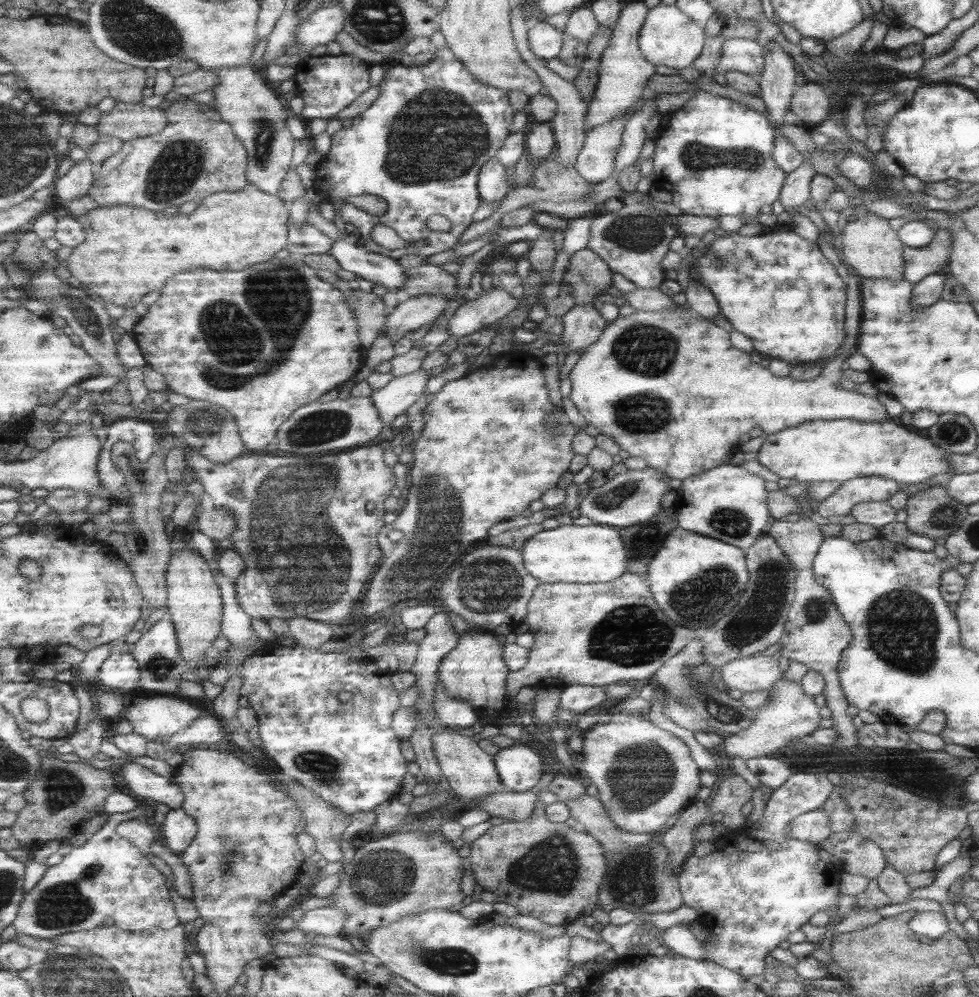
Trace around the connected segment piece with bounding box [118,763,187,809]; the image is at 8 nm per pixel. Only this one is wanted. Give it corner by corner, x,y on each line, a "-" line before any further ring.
128,763
118,768
118,777
143,798
152,798
172,809
182,809
187,799
184,789
173,777
161,776
137,763

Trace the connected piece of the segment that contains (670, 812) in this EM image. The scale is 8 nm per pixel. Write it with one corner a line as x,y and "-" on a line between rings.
612,716
608,723
596,723
583,731
582,756
584,761
577,763
578,771
588,777
588,784
598,789
598,800
606,807
608,816
616,828
638,833
651,834
666,829
669,818
676,817
696,801
701,788
698,765
691,757
687,744
671,732
656,727
642,716

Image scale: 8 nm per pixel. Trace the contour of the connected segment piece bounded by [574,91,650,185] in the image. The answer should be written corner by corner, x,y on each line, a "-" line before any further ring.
647,91
626,117
596,126
586,133
574,169
588,185
598,185
604,183
606,178
616,176
614,157
621,145
623,128
628,118
632,118
632,114
636,114
648,98
650,93

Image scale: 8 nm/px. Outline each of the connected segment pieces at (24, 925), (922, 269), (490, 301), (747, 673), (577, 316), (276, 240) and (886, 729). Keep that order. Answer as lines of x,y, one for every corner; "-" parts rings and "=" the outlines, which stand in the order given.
120,818
110,820
106,828
99,830
85,845
74,848
64,860
53,865
44,875
44,880
25,896
15,928
19,933
28,934
42,940
53,940
69,932
94,930
101,926
117,926
132,932
150,931
155,928
172,930
183,922
177,915
177,908
168,888
166,874
163,874
147,859
145,852
119,832
=
942,227
935,231
930,244
919,248
905,247
904,280
916,284
929,274
946,271
952,252
953,234
=
492,288
491,291
473,295
454,313
449,322
452,338
462,339
482,331
512,312
519,300
501,288
=
762,652
728,661
720,668
720,679
729,690
754,692
769,690
783,677
778,655
767,656
=
585,304
580,306
574,305
568,312
562,316
564,333
562,334
561,344
565,349
565,352
581,352
580,349
587,349
591,344
598,341
600,333
606,329
607,322
600,315
598,307
=
250,184
248,188
240,190
240,192
220,192
208,199
204,199
200,202
200,205
189,215
175,214
172,217
166,218
162,212
156,212
155,210
148,210
140,207
130,206
116,206
116,207
102,207
100,209
93,210
90,214
78,218
87,230
88,238
80,246
75,247
73,253
65,261
69,266
69,270
72,272
73,278
82,286
92,290
94,293
98,293
104,301
109,304
114,303
118,306
131,306
140,304
144,300
146,294
150,294
153,290
163,290
168,284
168,281
177,274
183,272
190,272
199,268
211,268
220,269
224,271
232,270
246,270
250,266
256,264
270,262
274,260
282,250
286,250
291,243
291,204
278,198
278,196
272,196
272,194
266,194
264,190
256,188
254,184
=
882,721
876,723
864,723
857,728
857,742
864,748
904,748
908,744
908,733
900,724
886,724

